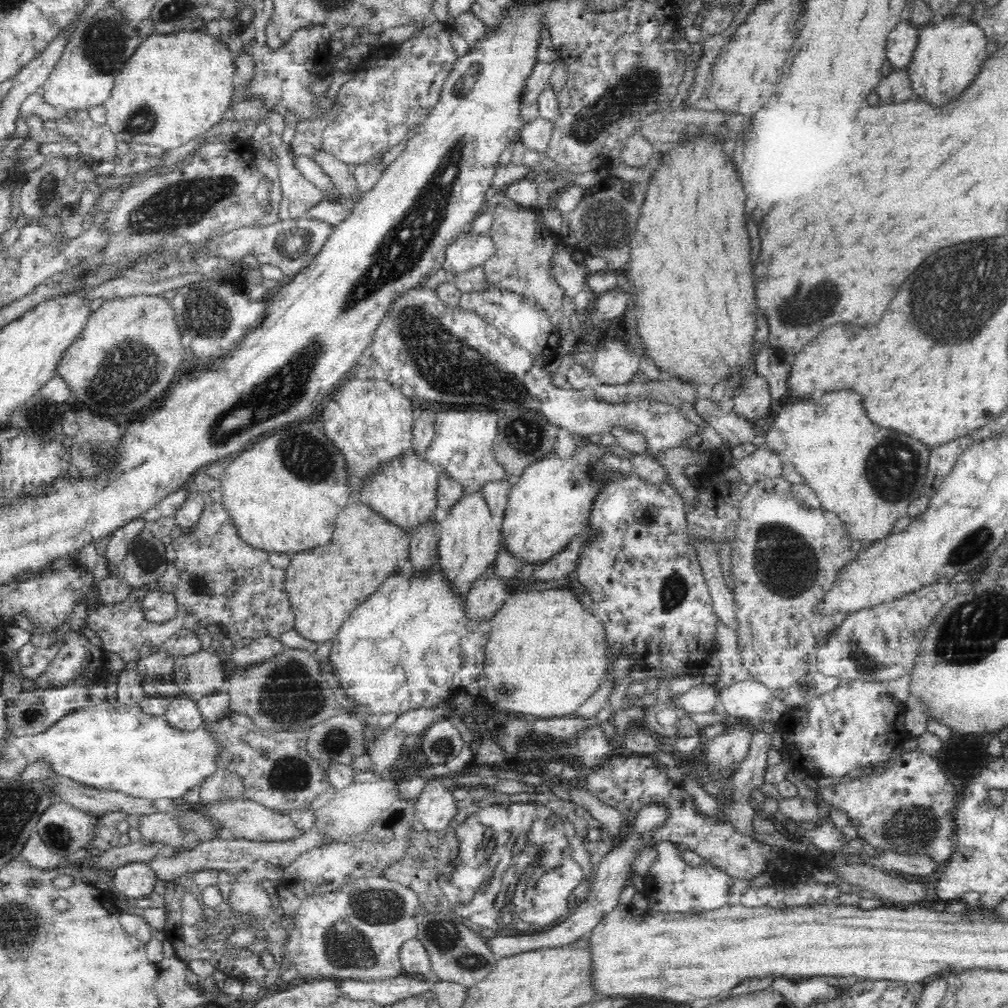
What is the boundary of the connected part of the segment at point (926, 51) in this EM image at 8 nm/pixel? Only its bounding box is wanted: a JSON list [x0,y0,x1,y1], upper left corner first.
[906,13,988,104]

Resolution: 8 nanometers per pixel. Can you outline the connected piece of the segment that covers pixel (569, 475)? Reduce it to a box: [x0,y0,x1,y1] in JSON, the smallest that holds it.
[500,438,623,566]

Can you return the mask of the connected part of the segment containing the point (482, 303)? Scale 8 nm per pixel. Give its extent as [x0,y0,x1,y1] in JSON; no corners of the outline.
[458,287,561,366]

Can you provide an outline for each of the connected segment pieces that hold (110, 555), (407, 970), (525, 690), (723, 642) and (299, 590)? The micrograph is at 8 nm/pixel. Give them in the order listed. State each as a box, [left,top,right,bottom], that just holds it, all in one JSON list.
[[105,518,150,571],[399,938,439,980],[478,584,610,725],[714,617,751,687],[286,500,410,644]]

